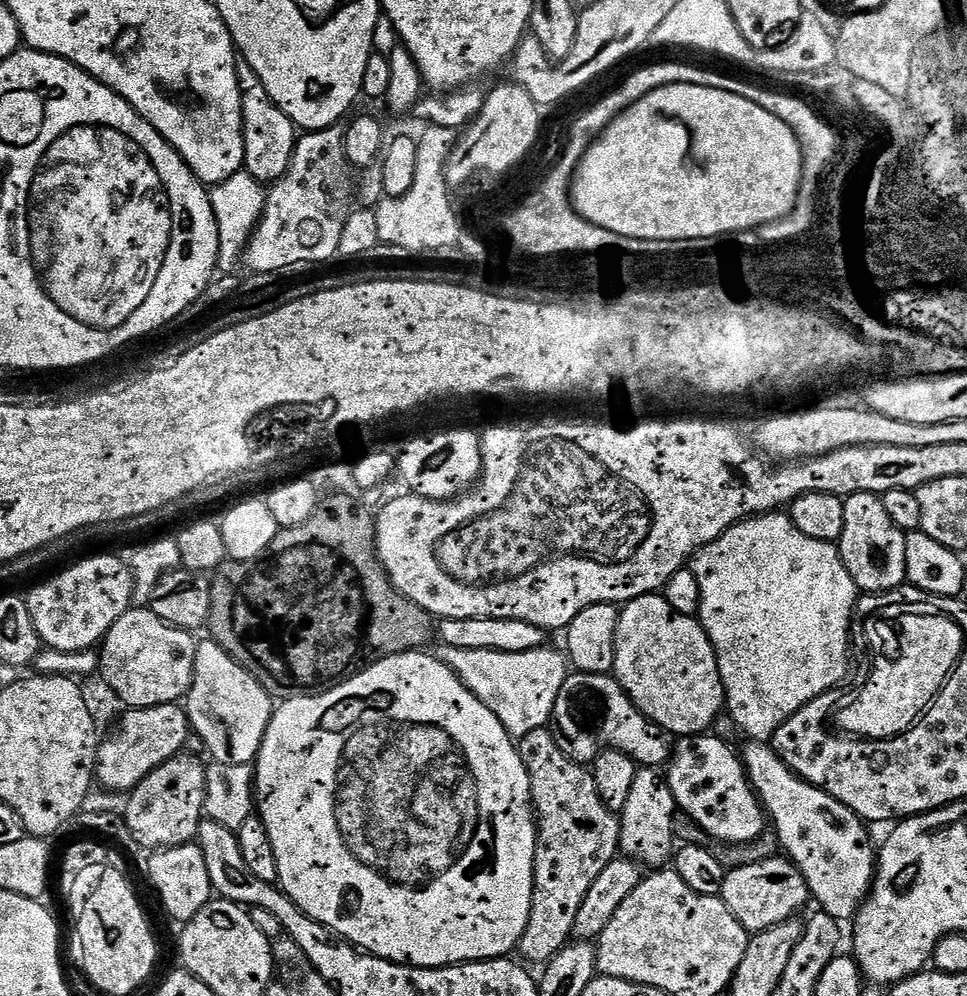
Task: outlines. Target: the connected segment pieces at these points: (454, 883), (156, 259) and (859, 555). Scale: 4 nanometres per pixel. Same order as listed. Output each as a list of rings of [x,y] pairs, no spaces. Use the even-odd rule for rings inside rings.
[[[424,650],[403,652],[397,656],[388,656],[377,664],[364,668],[349,680],[343,680],[336,687],[319,694],[292,694],[287,697],[285,704],[277,703],[268,723],[268,730],[256,755],[254,767],[256,770],[256,794],[258,797],[258,815],[270,834],[270,846],[274,846],[274,858],[278,858],[278,887],[289,896],[297,906],[310,918],[322,922],[330,930],[344,937],[357,948],[370,956],[377,956],[395,964],[411,964],[414,968],[447,968],[454,964],[467,964],[482,960],[495,960],[507,957],[517,951],[522,934],[526,930],[526,922],[530,918],[530,902],[532,901],[532,883],[534,882],[534,858],[536,857],[537,823],[532,806],[532,791],[530,778],[526,774],[526,766],[520,757],[517,741],[508,735],[499,718],[473,694],[473,692],[458,679],[452,669],[447,668],[435,655]]]
[[[89,126],[86,128],[72,128],[62,134],[50,146],[47,156],[42,161],[43,167],[37,171],[35,180],[32,181],[32,191],[24,200],[26,218],[28,219],[28,233],[30,234],[30,250],[28,251],[28,264],[34,264],[36,269],[48,268],[48,273],[43,273],[42,283],[49,298],[67,314],[72,324],[80,324],[84,332],[100,332],[100,336],[112,336],[112,332],[120,332],[133,314],[143,306],[146,298],[150,298],[150,290],[154,290],[154,282],[158,282],[158,270],[166,262],[168,242],[172,239],[172,211],[166,190],[162,186],[162,178],[158,178],[158,170],[146,158],[142,146],[134,142],[126,134],[113,128]]]
[[[877,493],[854,494],[844,500],[844,529],[838,547],[846,570],[861,593],[892,594],[900,590],[895,588],[905,587],[908,579],[906,534],[890,522],[890,514],[886,514],[883,499]]]

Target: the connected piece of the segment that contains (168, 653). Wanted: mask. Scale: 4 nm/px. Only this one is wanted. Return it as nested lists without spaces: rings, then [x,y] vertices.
[[[131,607],[105,634],[99,651],[99,675],[128,708],[162,706],[183,701],[192,688],[197,637],[172,628],[152,613],[151,607]]]

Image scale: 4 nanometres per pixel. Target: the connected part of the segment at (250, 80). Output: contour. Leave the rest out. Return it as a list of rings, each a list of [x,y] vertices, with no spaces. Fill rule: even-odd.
[[[237,59],[236,73],[240,79],[242,110],[244,111],[244,168],[265,186],[282,179],[294,158],[298,129],[296,123],[266,94],[266,86],[250,66],[250,62]]]

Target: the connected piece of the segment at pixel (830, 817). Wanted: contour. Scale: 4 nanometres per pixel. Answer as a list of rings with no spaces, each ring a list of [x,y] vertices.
[[[748,740],[745,745],[742,759],[748,781],[764,805],[771,827],[776,827],[787,859],[806,878],[811,899],[820,903],[819,911],[827,916],[841,922],[851,921],[868,900],[876,879],[878,852],[874,844],[872,848],[869,825],[842,806],[842,802],[791,772],[771,743]]]

